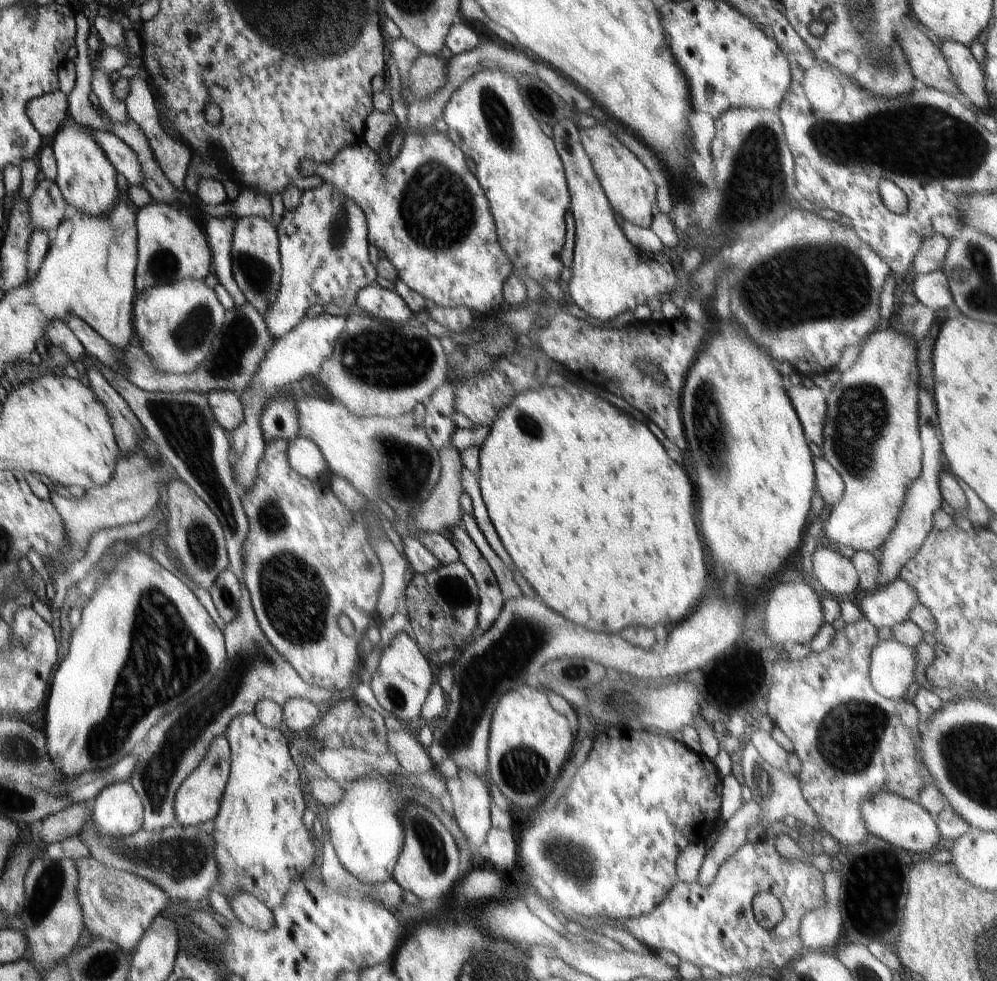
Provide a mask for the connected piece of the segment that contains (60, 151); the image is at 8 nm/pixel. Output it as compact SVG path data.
M80 123L63 126L55 134L52 150L57 162L56 184L67 204L90 216L104 216L115 208L117 199L116 169L104 151L93 141L89 128Z

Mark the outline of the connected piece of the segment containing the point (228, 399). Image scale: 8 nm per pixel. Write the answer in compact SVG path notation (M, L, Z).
M212 391L205 397L222 430L231 433L244 422L243 406L238 394L233 391Z

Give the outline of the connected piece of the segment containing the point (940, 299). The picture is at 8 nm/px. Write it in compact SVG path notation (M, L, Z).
M942 269L931 273L914 275L913 293L930 310L950 310L954 308L954 299Z

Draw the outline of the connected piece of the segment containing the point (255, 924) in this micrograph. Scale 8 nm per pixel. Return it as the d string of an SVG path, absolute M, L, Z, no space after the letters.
M235 893L227 900L238 920L247 927L259 931L271 931L275 927L273 912L255 896L248 893Z

